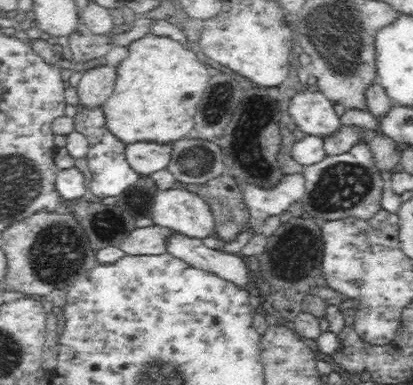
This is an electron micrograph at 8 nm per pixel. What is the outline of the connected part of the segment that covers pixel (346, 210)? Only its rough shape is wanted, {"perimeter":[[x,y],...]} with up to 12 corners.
{"perimeter":[[360,142],[305,166],[316,223],[371,219],[385,183]]}

